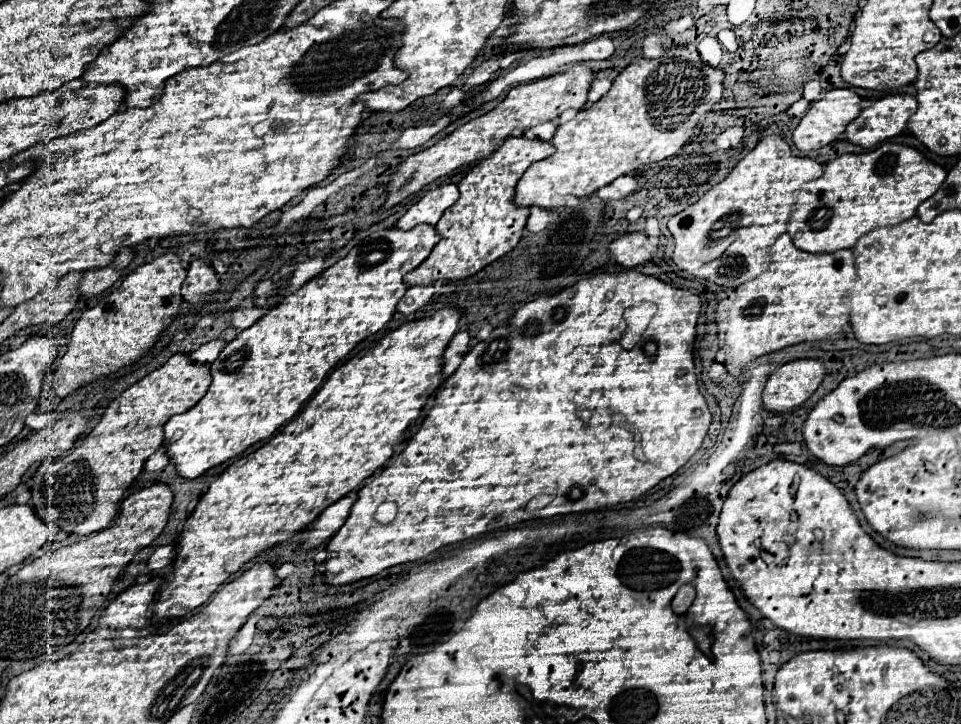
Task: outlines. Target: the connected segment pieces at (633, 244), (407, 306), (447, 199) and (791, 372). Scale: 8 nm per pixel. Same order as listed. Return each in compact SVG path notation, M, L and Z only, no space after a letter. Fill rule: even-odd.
M643 232L617 236L609 244L609 254L623 268L635 268L637 264L643 264L643 262L651 260L657 250L659 250L659 246L653 244L649 240L649 236L643 234Z
M413 286L407 288L405 296L399 300L397 304L397 312L403 316L409 316L413 312L417 312L419 308L423 308L433 296L433 286Z
M445 184L439 186L437 190L427 192L417 204L413 204L395 224L395 228L399 230L411 230L417 224L431 224L435 226L437 220L441 218L441 214L455 204L455 200L459 198L459 190L455 184Z
M795 360L775 368L763 388L763 406L769 412L791 412L801 406L821 384L825 376L825 368L821 360Z

